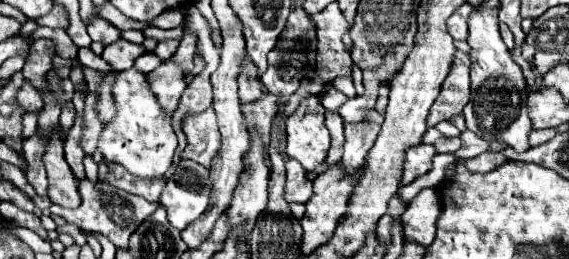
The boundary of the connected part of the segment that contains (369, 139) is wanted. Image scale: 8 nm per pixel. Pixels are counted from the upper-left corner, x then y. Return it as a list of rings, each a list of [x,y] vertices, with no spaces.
[[[346,123],[344,125],[344,157],[342,167],[346,175],[356,175],[366,163],[366,153],[376,141],[380,125],[378,123]]]

